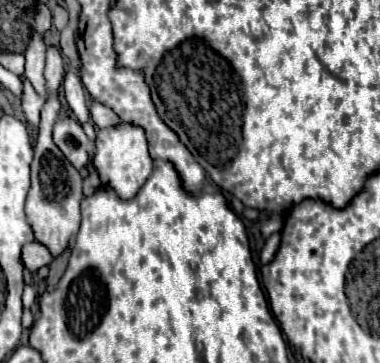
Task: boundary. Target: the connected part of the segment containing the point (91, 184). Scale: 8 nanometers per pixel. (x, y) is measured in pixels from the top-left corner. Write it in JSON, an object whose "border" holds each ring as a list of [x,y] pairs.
{"border":[[[92,168],[90,176],[84,180],[84,196],[94,194],[94,190],[98,190],[98,188],[100,188],[100,176],[98,176],[96,168]]]}

